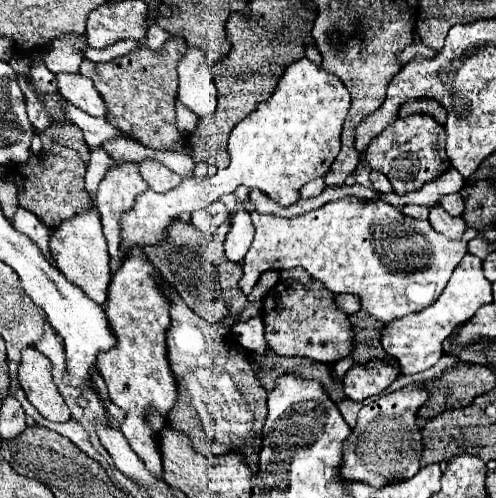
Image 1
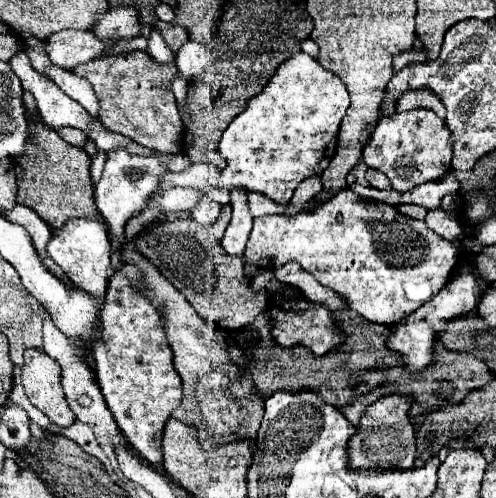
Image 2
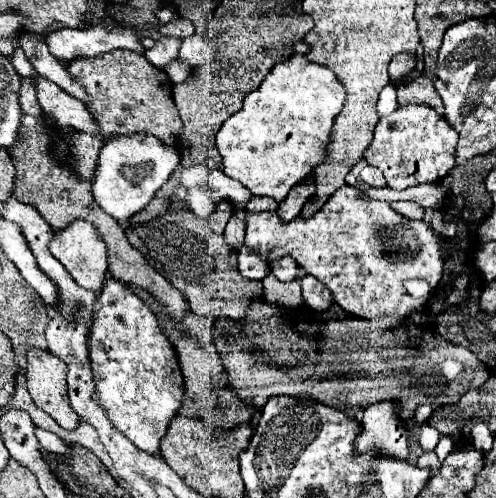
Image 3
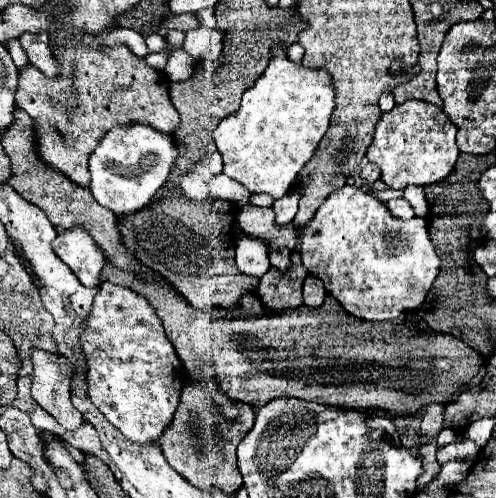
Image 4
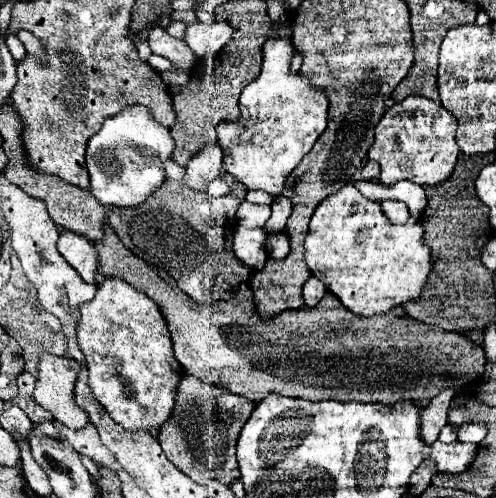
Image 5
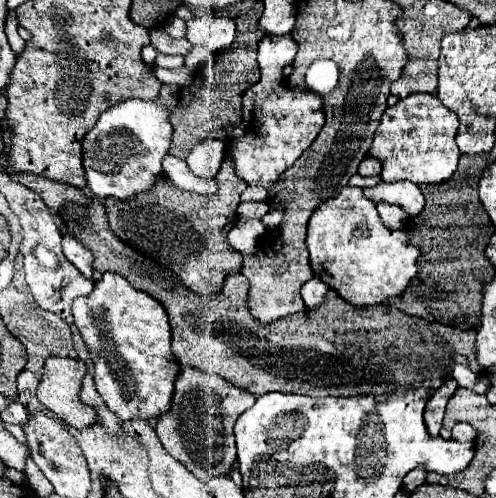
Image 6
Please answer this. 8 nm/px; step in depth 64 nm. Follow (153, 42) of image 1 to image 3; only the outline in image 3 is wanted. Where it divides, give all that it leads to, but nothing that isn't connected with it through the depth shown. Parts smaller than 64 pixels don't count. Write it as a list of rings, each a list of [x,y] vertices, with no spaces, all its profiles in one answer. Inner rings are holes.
[[[158,38],[156,46],[146,50],[146,60],[156,68],[164,68],[174,58],[176,58],[176,38]]]

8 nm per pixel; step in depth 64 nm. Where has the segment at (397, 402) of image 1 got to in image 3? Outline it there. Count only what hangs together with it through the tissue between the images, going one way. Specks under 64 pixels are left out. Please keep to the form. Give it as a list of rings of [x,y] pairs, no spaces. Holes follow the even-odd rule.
[[[380,402],[364,410],[362,432],[356,438],[360,452],[376,450],[390,456],[408,458],[408,436],[404,422],[398,418],[396,408],[390,402]]]

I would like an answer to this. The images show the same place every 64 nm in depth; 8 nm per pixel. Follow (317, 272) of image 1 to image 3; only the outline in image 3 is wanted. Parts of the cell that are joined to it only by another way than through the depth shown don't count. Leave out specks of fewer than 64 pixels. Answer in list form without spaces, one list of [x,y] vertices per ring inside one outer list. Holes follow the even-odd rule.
[[[342,186],[336,190],[326,204],[310,218],[294,218],[286,224],[280,222],[276,212],[248,212],[246,210],[246,246],[268,262],[292,256],[308,274],[316,276],[334,296],[334,300],[352,316],[370,320],[380,314],[400,314],[408,316],[436,290],[436,284],[442,278],[444,256],[442,246],[434,238],[432,228],[424,220],[408,220],[396,214],[388,202],[378,202],[368,198],[354,186]]]

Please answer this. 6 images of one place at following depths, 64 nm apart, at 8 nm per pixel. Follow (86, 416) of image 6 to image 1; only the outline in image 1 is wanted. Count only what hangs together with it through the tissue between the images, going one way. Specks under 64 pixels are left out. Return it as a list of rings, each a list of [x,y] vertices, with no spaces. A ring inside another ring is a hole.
[[[26,348],[22,352],[22,362],[18,368],[18,380],[30,404],[52,422],[68,422],[70,412],[60,398],[60,392],[52,378],[52,362],[36,352],[36,348]]]

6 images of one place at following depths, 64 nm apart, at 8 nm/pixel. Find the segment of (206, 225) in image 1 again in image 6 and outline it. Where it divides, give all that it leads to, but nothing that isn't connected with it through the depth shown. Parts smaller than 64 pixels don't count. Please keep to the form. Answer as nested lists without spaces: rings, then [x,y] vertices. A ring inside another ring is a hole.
[[[208,138],[208,140],[196,144],[196,148],[192,148],[192,152],[186,158],[190,170],[200,178],[208,178],[208,180],[216,178],[216,174],[220,170],[224,146],[226,144],[218,138]]]

